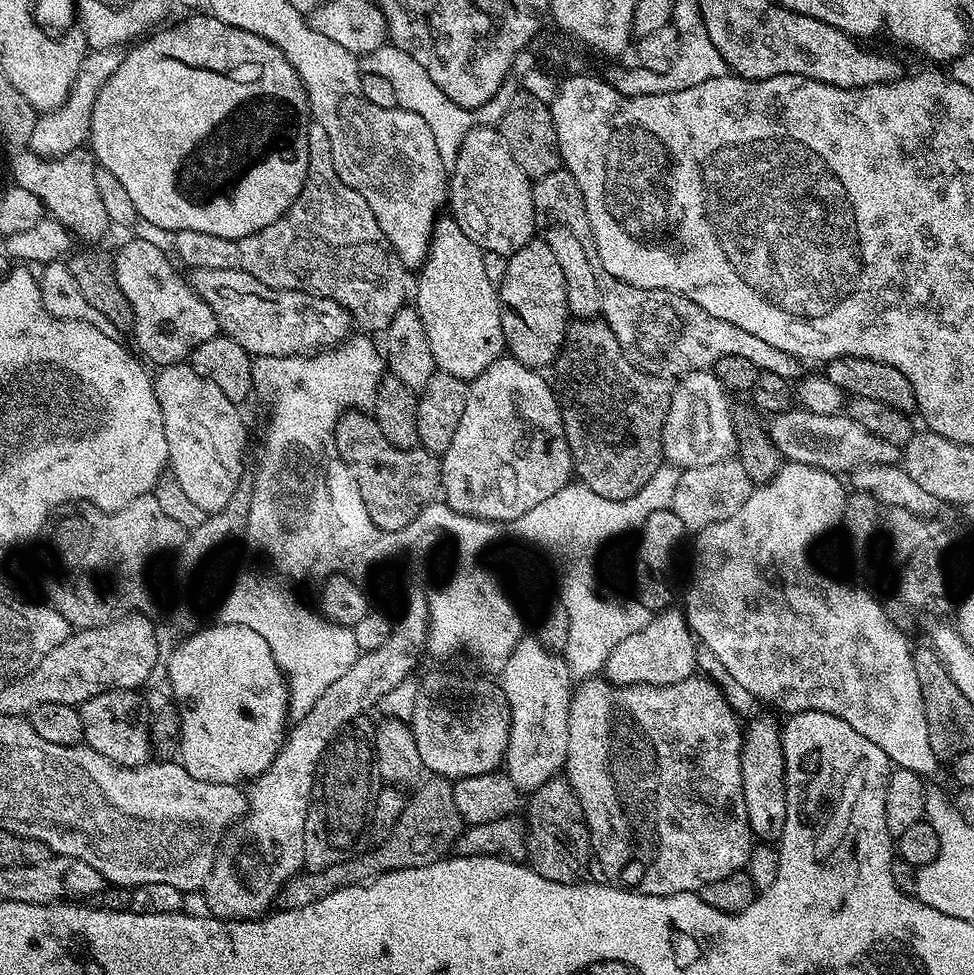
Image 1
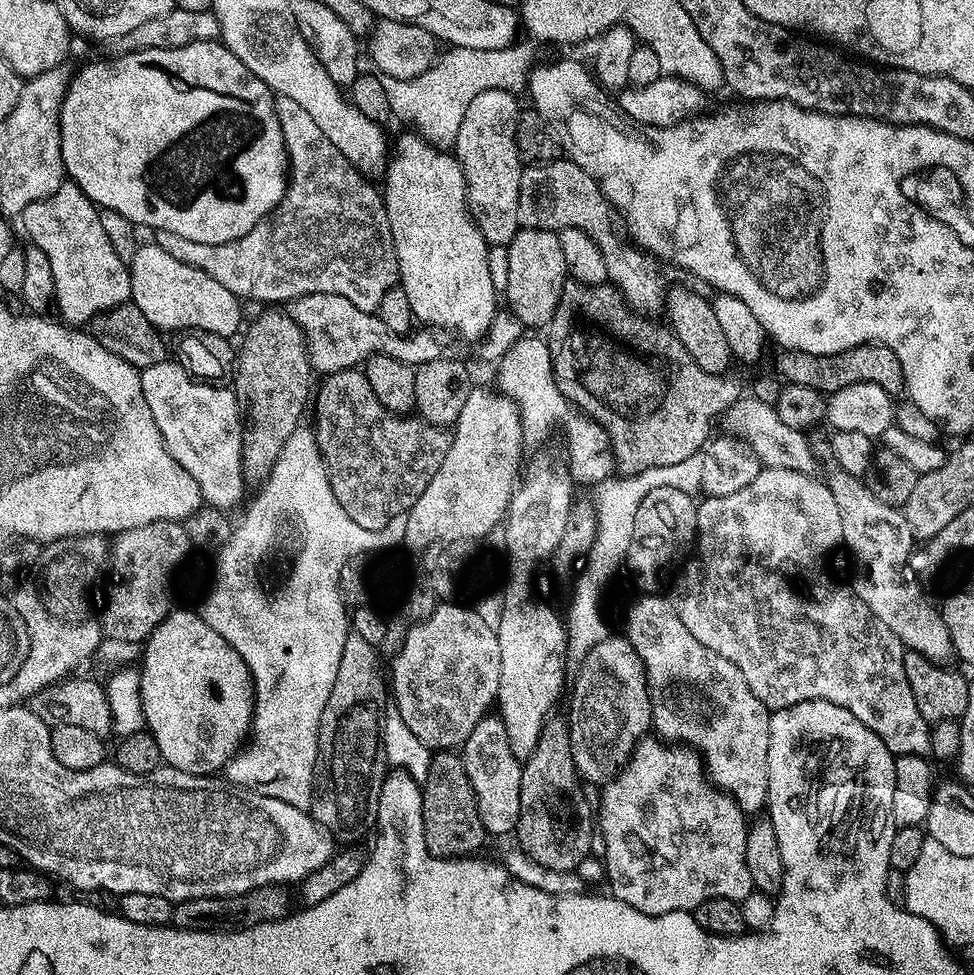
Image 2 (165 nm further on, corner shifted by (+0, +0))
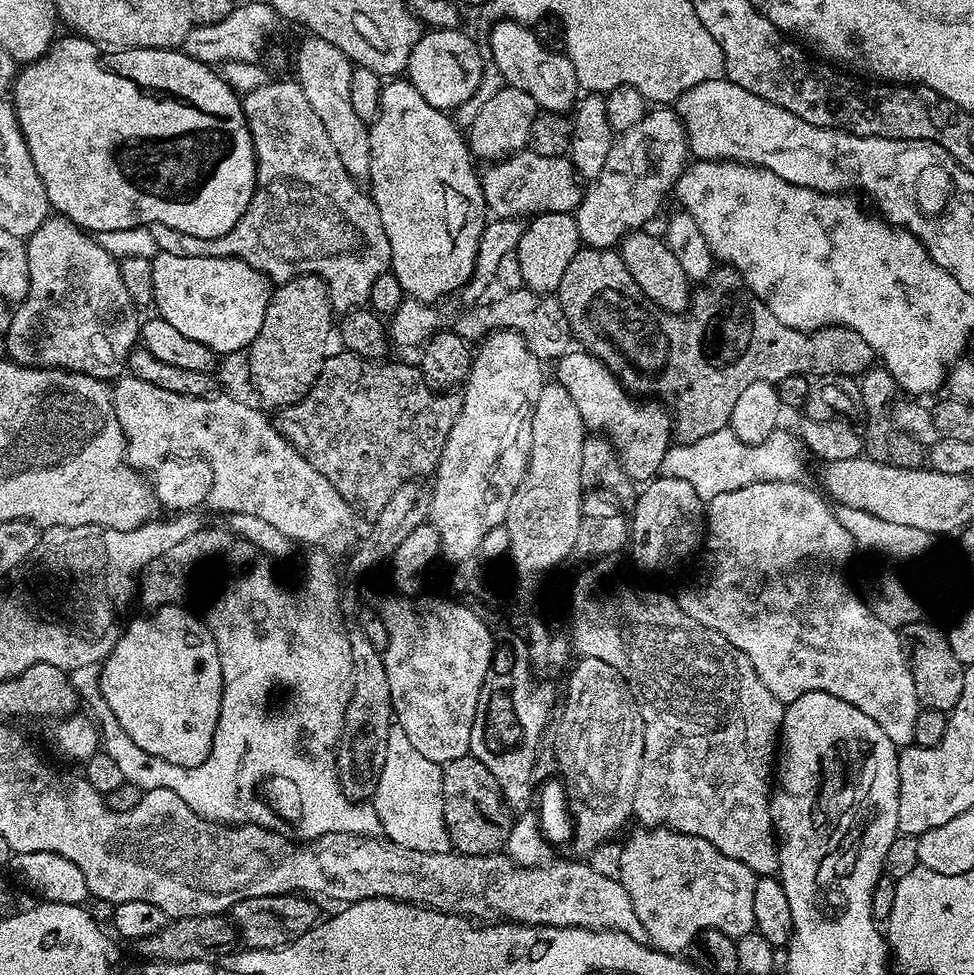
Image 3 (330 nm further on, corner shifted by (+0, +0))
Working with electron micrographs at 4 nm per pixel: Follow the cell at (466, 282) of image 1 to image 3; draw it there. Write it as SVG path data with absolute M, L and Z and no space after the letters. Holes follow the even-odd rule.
M392 78L380 89L380 112L376 119L371 121L368 129L370 138L370 170L368 171L367 183L372 184L370 195L378 206L378 214L382 218L382 230L386 230L386 238L390 242L392 251L392 266L390 271L398 278L402 286L405 297L418 300L422 304L436 304L443 296L448 296L451 292L459 293L472 277L472 271L476 265L476 255L478 254L478 242L484 233L486 223L486 205L484 203L484 187L481 177L476 176L477 165L474 163L472 149L469 148L465 133L454 123L453 117L447 111L430 106L422 94L413 84L408 83L404 78Z

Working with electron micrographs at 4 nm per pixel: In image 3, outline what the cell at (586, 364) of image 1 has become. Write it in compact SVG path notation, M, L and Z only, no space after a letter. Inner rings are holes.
M582 246L574 258L570 258L566 274L562 274L558 299L575 343L614 372L625 392L640 398L655 397L663 404L672 417L675 439L682 444L693 444L698 442L698 438L706 438L729 427L734 402L738 402L738 394L742 394L750 382L776 385L782 378L791 376L860 378L878 360L870 342L866 342L866 338L862 338L862 334L853 328L832 324L829 328L803 332L782 326L782 322L770 314L767 306L732 269L724 270L720 280L716 278L707 286L697 287L691 293L690 307L683 314L666 312L645 299L619 251Z

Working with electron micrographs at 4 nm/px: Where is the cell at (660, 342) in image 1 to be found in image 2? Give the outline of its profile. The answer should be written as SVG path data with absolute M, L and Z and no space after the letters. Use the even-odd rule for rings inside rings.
M557 158L547 162L532 162L521 171L518 194L518 218L521 228L541 228L560 233L567 228L582 230L602 250L608 280L620 289L624 303L641 314L656 314L665 307L664 276L652 268L647 252L631 242L623 244L615 232L618 216L612 203L602 194L598 182L572 160Z

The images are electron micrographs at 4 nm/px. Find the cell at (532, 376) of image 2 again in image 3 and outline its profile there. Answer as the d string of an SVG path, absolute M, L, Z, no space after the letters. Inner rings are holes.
M569 350L561 360L555 361L554 368L556 368L555 379L566 390L566 394L574 398L574 406L578 406L582 414L585 429L596 434L606 434L607 440L616 449L621 465L630 479L635 482L647 482L653 479L663 469L664 455L667 454L674 440L672 417L668 409L659 402L637 402L624 391L616 374L589 352Z

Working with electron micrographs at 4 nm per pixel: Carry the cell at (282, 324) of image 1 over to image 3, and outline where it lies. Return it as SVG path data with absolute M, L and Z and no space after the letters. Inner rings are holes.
M526 287L500 294L497 300L477 303L469 307L457 318L454 331L469 342L480 342L494 332L507 330L516 332L526 342L526 346L542 362L561 360L573 347L574 337L566 322L559 299L552 294L532 292Z

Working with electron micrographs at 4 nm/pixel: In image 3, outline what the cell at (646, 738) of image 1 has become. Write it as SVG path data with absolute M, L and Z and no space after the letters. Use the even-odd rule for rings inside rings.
M667 826L659 828L650 828L647 830L639 830L628 841L625 842L624 848L619 849L620 867L618 869L618 879L621 886L626 890L626 894L630 894L630 902L634 906L634 914L638 914L638 922L642 922L644 927L644 936L650 941L651 947L659 948L662 952L670 952L680 954L691 945L696 939L696 935L702 930L722 930L722 934L733 938L744 936L755 929L754 922L754 890L756 889L757 875L751 872L747 866L740 860L730 858L726 854L722 854L710 842L706 842L706 838L698 838L697 836L685 836L682 832L674 832Z

